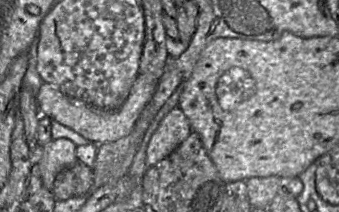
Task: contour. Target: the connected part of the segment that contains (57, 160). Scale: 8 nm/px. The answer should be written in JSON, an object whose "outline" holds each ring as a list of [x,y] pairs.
{"outline":[[[61,138],[52,140],[40,148],[40,153],[36,155],[31,172],[40,174],[44,186],[51,191],[57,174],[78,161],[76,157],[77,145],[69,139]]]}

